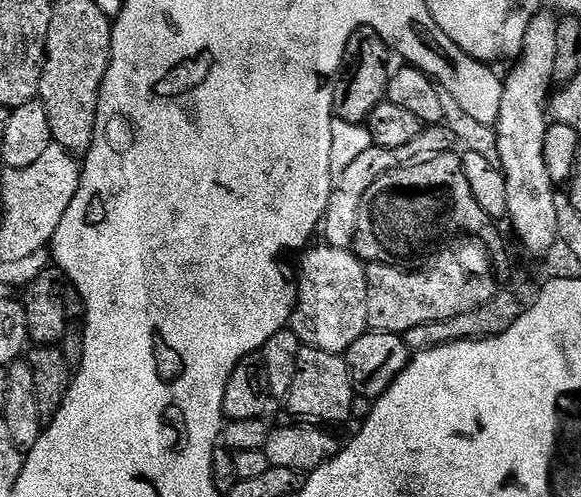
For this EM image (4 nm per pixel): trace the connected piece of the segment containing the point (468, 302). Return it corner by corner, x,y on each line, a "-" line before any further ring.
443,259
436,267
427,267
424,271
403,270
407,269
389,263
373,263
367,267
367,326
370,330
402,333
417,325
440,323
485,305
497,290
496,284
479,275
470,275
455,259

